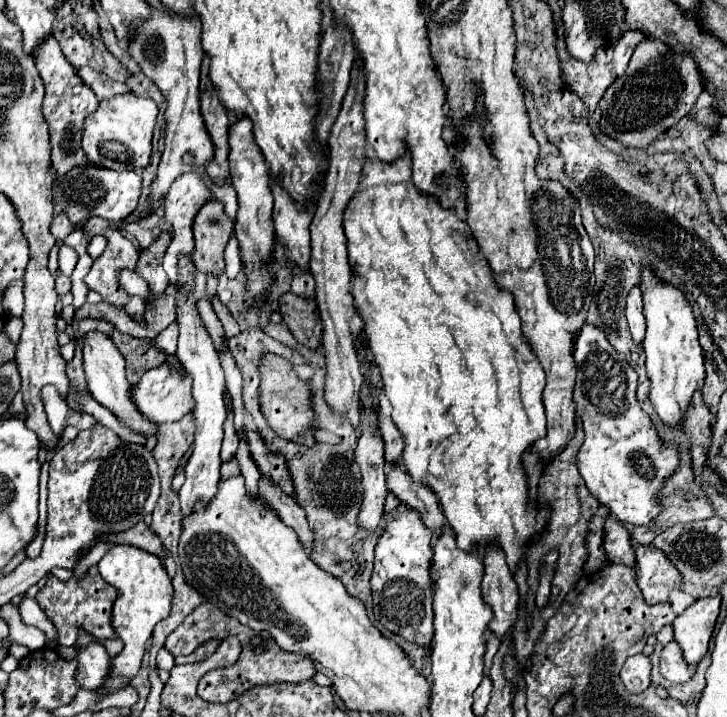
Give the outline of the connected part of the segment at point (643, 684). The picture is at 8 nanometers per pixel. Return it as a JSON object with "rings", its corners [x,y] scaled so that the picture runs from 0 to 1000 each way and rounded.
{"rings":[[[873,912],[868,918],[860,921],[851,943],[860,954],[860,960],[868,968],[882,968],[884,962],[893,960],[895,948],[893,948],[893,937],[895,937],[895,923],[890,915],[884,912]]]}

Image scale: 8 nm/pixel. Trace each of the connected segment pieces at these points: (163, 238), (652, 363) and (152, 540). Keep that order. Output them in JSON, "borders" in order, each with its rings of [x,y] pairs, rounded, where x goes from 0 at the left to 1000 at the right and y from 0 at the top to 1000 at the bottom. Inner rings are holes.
{"borders":[[[[224,321],[219,332],[199,349],[191,351],[191,363],[186,371],[186,379],[205,396],[205,418],[216,418],[224,413],[232,391],[227,385],[227,377],[221,374],[221,360],[238,332],[238,324]]],[[[890,374],[882,382],[882,407],[884,407],[884,424],[887,424],[887,444],[890,444],[890,469],[884,474],[884,488],[887,488],[887,513],[890,513],[890,524],[895,530],[895,544],[893,544],[893,558],[901,569],[901,575],[906,577],[909,589],[917,597],[937,597],[942,577],[950,566],[950,555],[953,547],[964,541],[964,536],[970,533],[970,513],[967,513],[967,488],[961,483],[959,474],[959,449],[953,444],[950,427],[942,418],[939,407],[931,404],[923,396],[906,393],[898,379],[893,379]]],[[[194,725],[194,731],[177,736],[177,742],[166,742],[161,748],[144,748],[144,753],[153,753],[158,759],[180,759],[180,762],[188,762],[208,773],[216,773],[221,781],[227,781],[227,770],[224,770],[224,759],[221,759],[219,748],[213,742],[208,742],[197,725]]]]}

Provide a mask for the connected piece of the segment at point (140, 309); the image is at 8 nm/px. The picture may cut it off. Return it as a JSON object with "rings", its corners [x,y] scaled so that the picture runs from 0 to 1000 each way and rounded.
{"rings":[[[180,413],[177,421],[169,427],[169,432],[194,455],[202,455],[202,446],[199,446],[199,427],[202,427],[202,418],[194,416],[194,413]]]}

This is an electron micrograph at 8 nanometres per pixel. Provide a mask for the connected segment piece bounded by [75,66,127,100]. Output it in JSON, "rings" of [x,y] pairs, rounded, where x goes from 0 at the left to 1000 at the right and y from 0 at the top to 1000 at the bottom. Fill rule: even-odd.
{"rings":[[[122,92],[103,95],[103,100],[106,100],[106,106],[114,112],[114,117],[120,117],[120,120],[131,128],[131,134],[133,134],[136,139],[150,137],[150,134],[158,134],[158,131],[166,131],[166,128],[175,128],[175,120],[153,112],[153,109],[144,106],[142,100],[133,100],[133,98],[122,95]]]}

